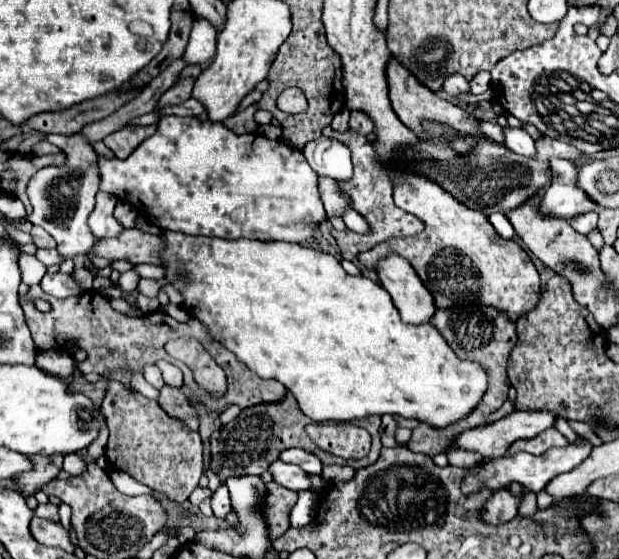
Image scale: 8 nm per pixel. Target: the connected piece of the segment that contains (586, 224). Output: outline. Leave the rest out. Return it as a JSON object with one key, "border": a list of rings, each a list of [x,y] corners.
{"border":[[[584,214],[584,216],[580,216],[580,218],[574,218],[570,224],[574,226],[576,232],[580,232],[580,234],[586,236],[588,230],[594,230],[594,228],[596,228],[596,224],[598,224],[598,214]]]}

